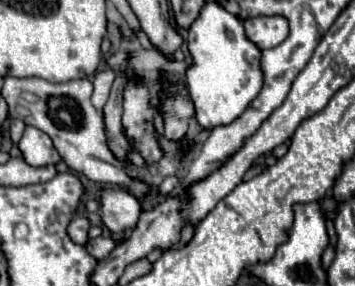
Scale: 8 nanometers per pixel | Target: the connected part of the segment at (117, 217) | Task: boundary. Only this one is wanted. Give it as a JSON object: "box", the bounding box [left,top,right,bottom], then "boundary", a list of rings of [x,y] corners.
{"box":[101,190,141,238],"boundary":[[[103,190],[101,192],[101,218],[103,226],[113,232],[115,238],[131,234],[141,214],[139,200],[127,190]]]}

